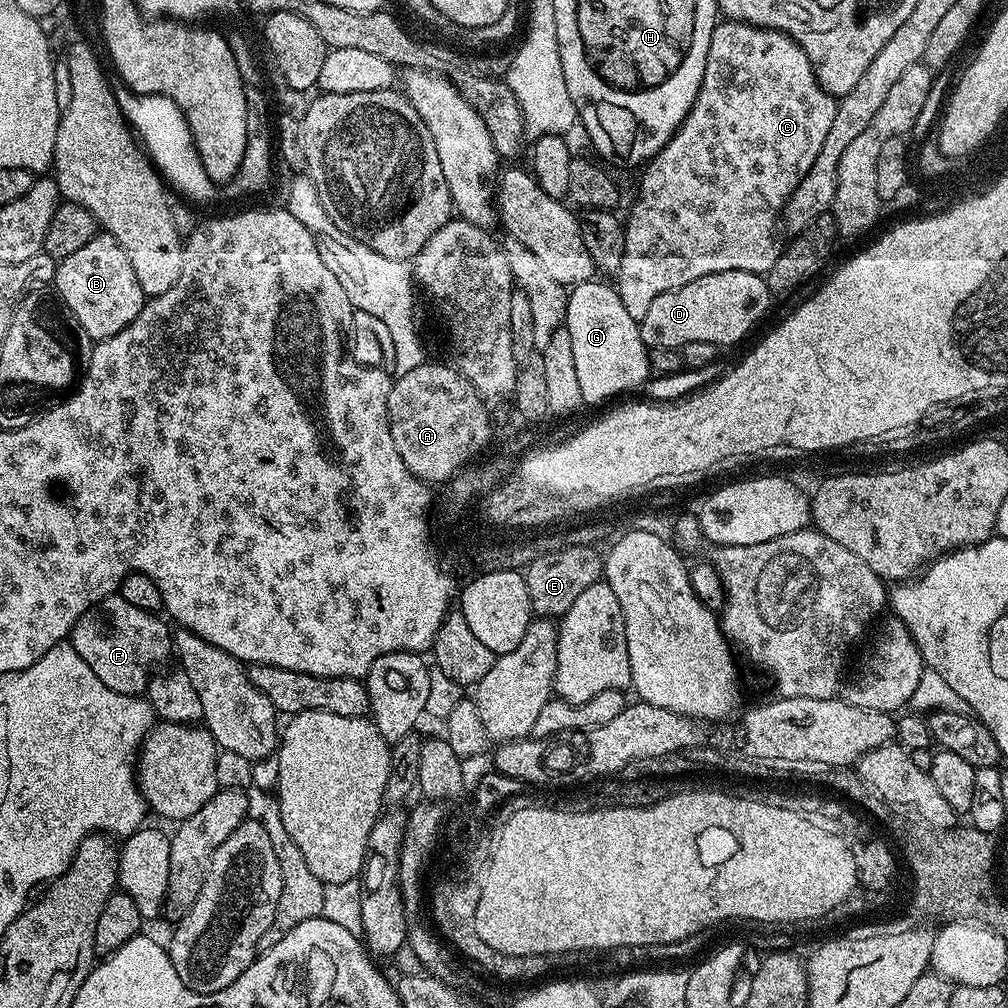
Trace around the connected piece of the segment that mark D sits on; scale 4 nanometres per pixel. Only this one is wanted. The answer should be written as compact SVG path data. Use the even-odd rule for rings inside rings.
M722 270L718 274L706 274L678 286L678 290L666 290L650 302L646 318L639 321L642 342L649 350L654 347L683 349L688 342L710 342L717 346L736 344L774 303L768 291L765 277L759 272L746 270Z

